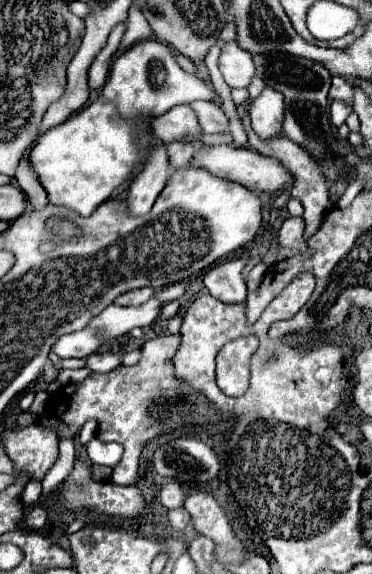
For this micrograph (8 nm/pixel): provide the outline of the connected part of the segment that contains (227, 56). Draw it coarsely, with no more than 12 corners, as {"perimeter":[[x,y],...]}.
{"perimeter":[[236,40],[220,44],[218,68],[230,88],[254,76],[252,54]]}

